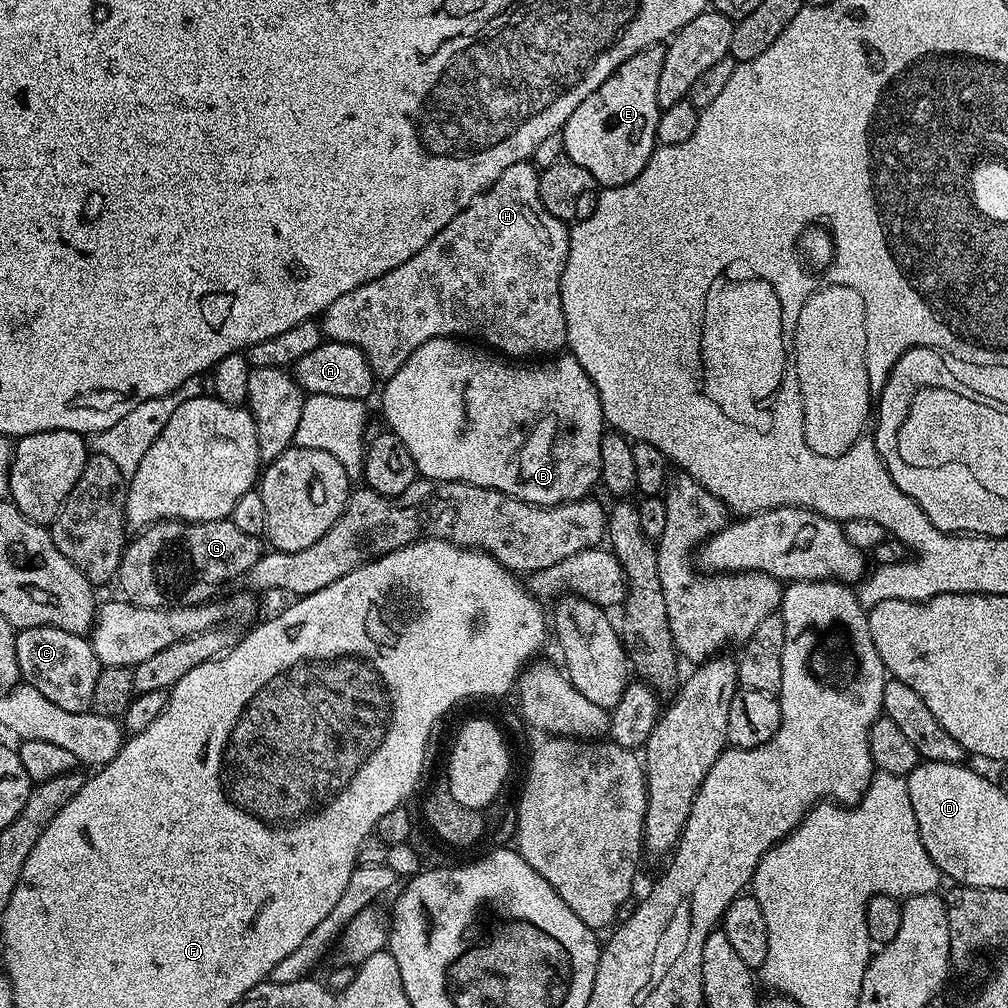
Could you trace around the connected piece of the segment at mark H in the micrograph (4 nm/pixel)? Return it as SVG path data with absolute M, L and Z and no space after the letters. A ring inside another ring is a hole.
M531 162L515 164L509 166L507 170L502 170L502 174L494 183L482 195L474 198L474 202L470 202L470 206L466 206L464 212L458 213L450 222L446 222L446 226L442 226L442 230L438 230L438 234L434 234L434 238L430 238L430 242L426 242L426 246L422 246L422 250L418 250L418 254L414 254L414 258L410 258L410 262L402 262L402 266L394 266L394 270L382 274L382 278L374 278L346 294L342 294L342 298L338 298L338 302L331 304L322 314L323 335L328 340L337 340L343 344L360 348L362 354L366 354L366 358L370 362L372 373L381 381L386 381L394 374L398 374L398 366L402 366L402 362L406 362L406 358L410 358L410 354L414 354L414 350L418 350L418 346L422 342L430 342L430 338L439 336L476 338L472 336L480 335L485 340L483 343L489 349L508 358L548 358L559 353L568 343L566 318L560 297L560 279L568 257L570 228L565 221L550 214L546 206L542 204L542 198L539 197L539 180L540 172Z

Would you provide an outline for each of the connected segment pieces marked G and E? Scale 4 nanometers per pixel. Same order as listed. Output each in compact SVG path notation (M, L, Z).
M231 518L222 520L160 520L127 541L118 573L119 595L143 608L180 608L183 604L203 604L217 595L223 584L247 577L249 570L264 555L261 537L238 530Z
M663 43L652 44L646 50L634 54L634 58L626 58L615 74L606 78L606 82L602 82L602 86L598 86L598 90L590 94L590 98L586 98L582 106L574 110L574 114L570 114L563 126L564 156L588 170L597 185L613 188L638 178L657 147L656 127L662 111L658 106L658 77L662 75L664 50Z

